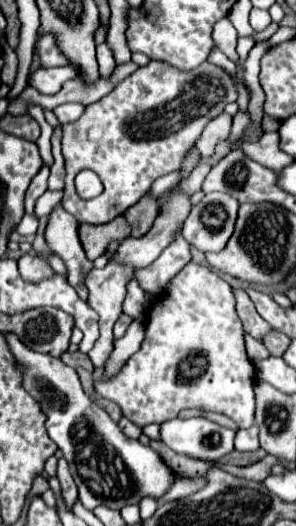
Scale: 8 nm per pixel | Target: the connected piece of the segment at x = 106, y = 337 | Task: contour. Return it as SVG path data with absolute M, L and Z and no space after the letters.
M172 193L172 195L168 195L166 199L160 201L160 215L156 217L156 221L154 221L152 229L148 231L148 235L144 235L142 239L126 239L118 247L116 257L104 269L92 269L88 273L88 279L86 279L86 287L90 291L88 305L100 315L100 337L98 337L98 341L94 343L94 347L88 353L96 369L104 367L106 359L112 353L112 327L118 321L118 317L122 315L124 279L128 279L128 275L134 275L134 269L140 269L140 267L150 265L164 251L164 247L168 247L174 241L176 233L184 225L184 219L188 217L190 209L192 209L192 203L190 203L190 197L188 195L184 195L184 193Z

